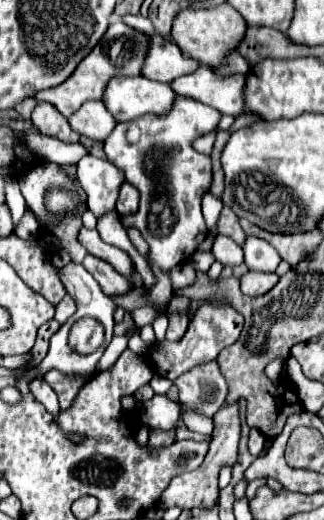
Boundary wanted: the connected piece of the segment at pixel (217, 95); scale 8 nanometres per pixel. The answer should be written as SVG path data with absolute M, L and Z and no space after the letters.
M201 66L193 74L173 82L171 88L179 96L195 98L221 114L237 118L245 112L245 80L245 74L231 74L223 78L211 68Z

